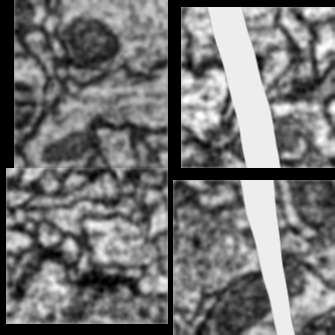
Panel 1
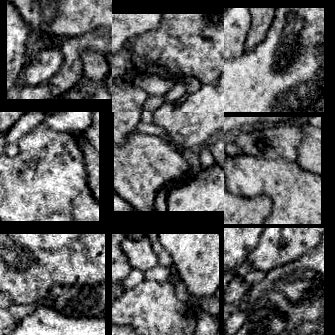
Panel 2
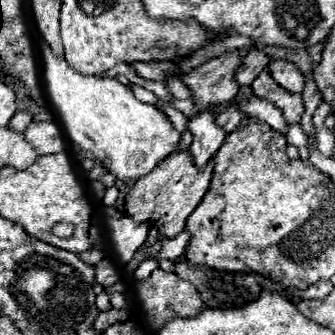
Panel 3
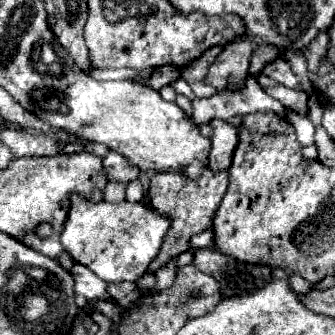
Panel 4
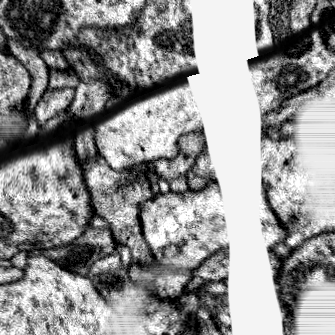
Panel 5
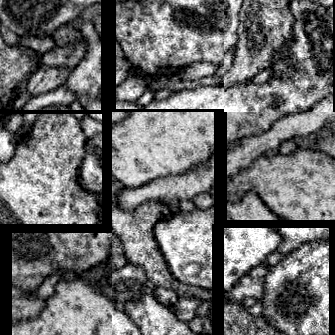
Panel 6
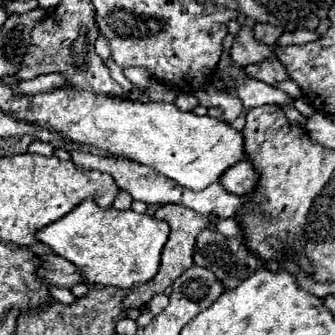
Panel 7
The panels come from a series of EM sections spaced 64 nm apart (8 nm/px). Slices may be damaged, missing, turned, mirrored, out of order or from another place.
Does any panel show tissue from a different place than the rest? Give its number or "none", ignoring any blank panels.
1

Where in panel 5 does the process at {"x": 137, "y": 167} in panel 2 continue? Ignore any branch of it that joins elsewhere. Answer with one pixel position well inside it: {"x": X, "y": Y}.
{"x": 119, "y": 198}

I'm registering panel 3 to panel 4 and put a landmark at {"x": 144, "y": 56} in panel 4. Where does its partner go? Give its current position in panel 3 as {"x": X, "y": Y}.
{"x": 114, "y": 54}

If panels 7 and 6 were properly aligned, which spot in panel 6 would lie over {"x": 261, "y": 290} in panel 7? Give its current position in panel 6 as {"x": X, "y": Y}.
{"x": 82, "y": 295}

